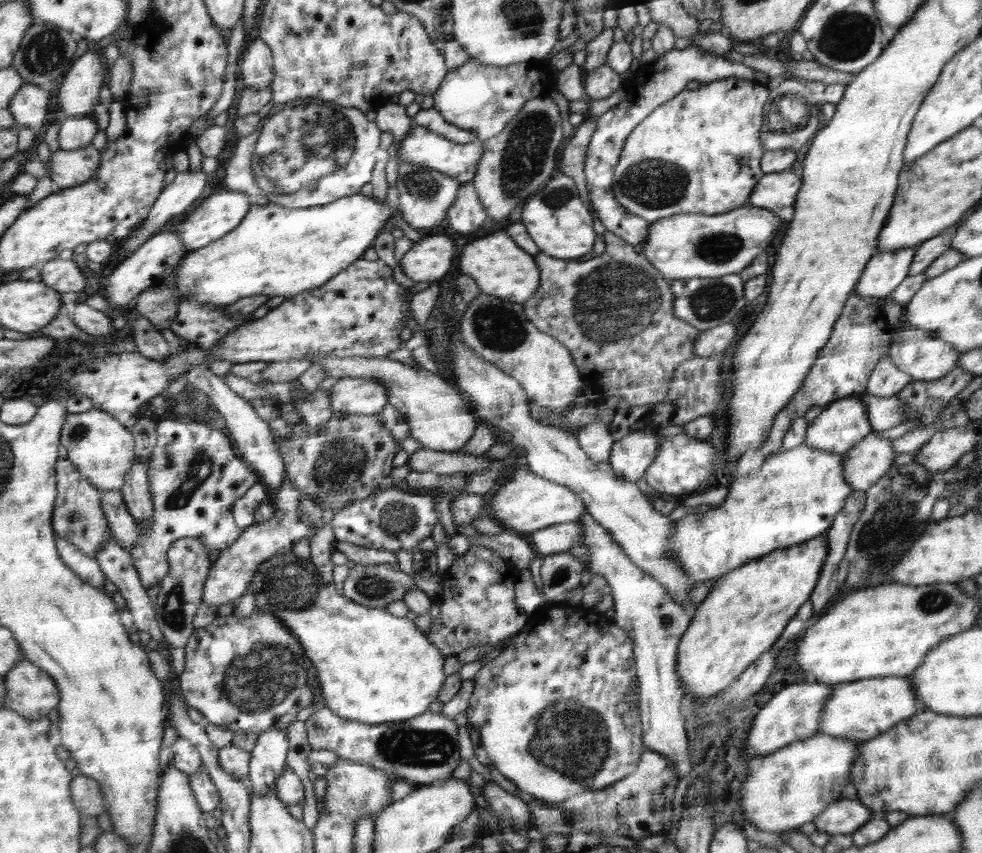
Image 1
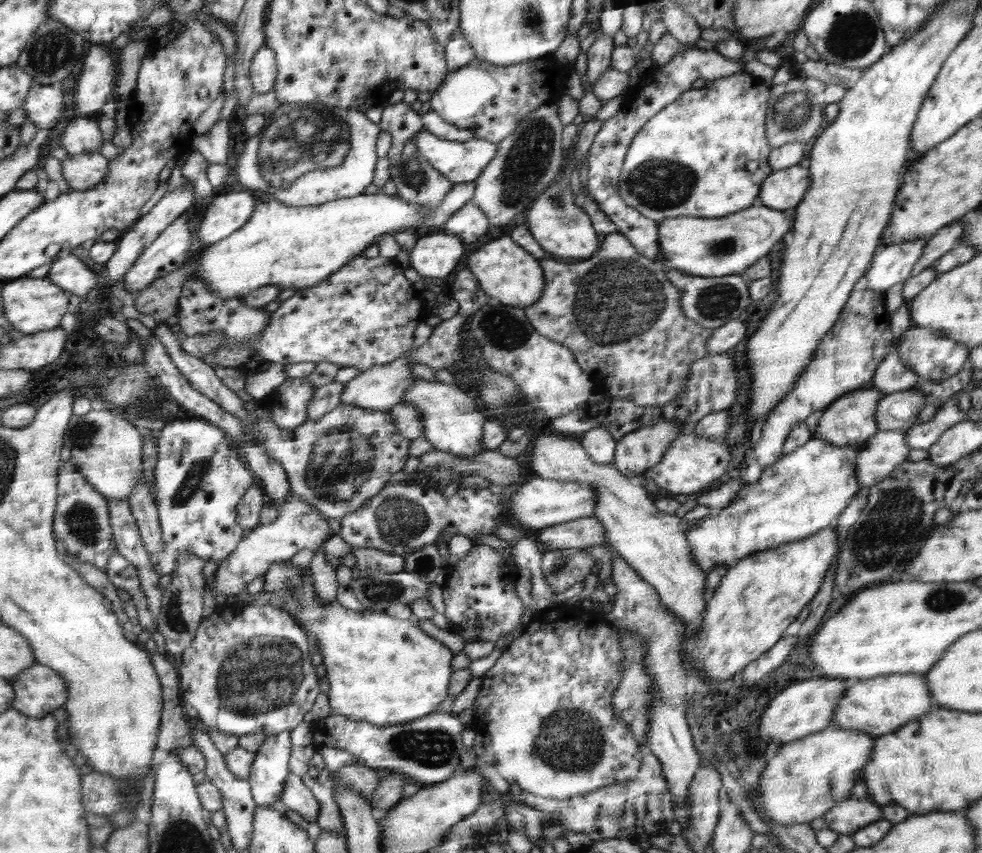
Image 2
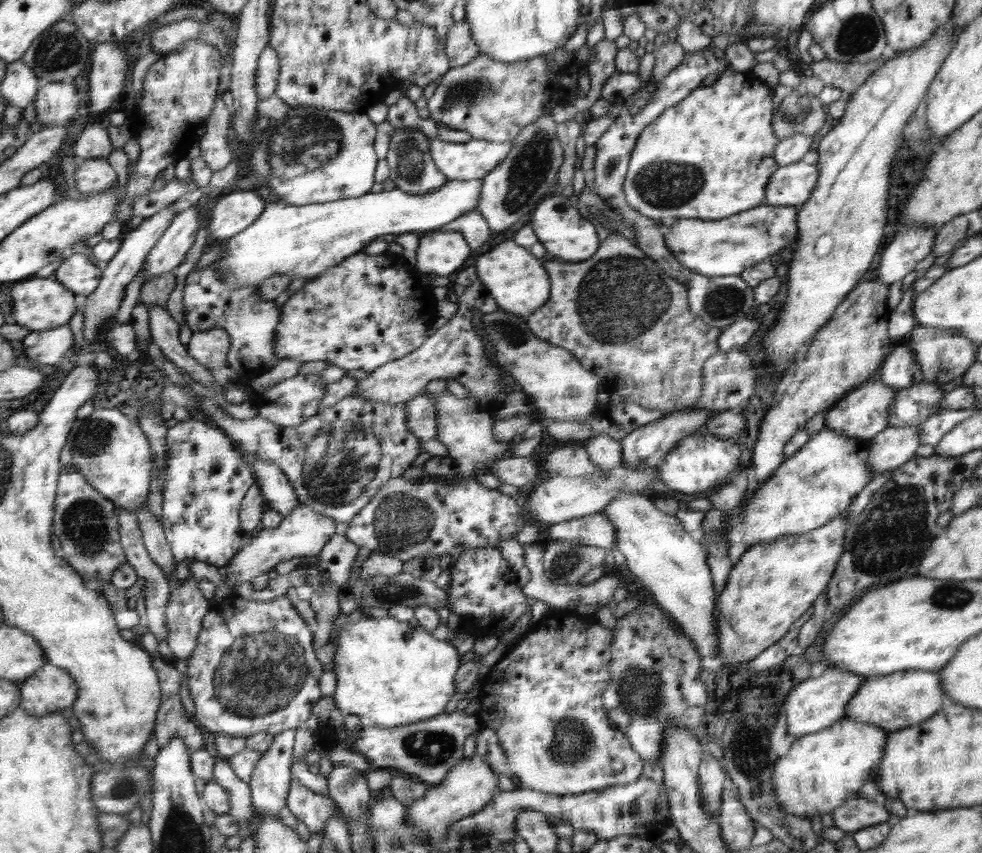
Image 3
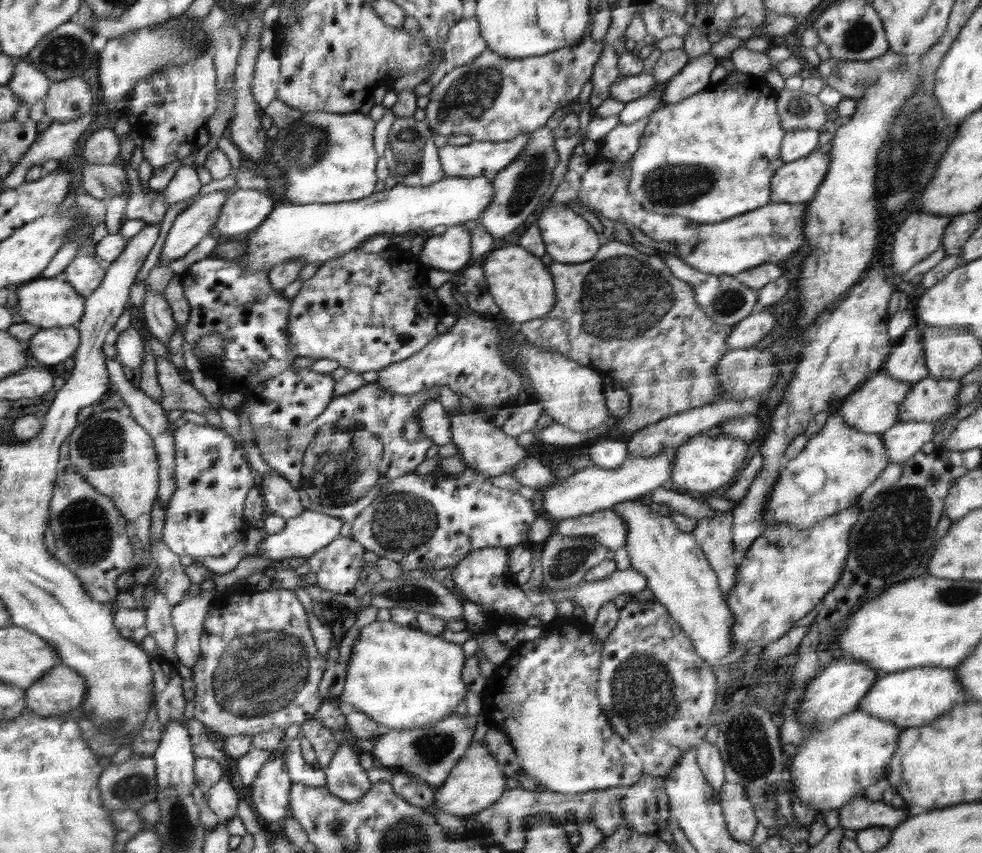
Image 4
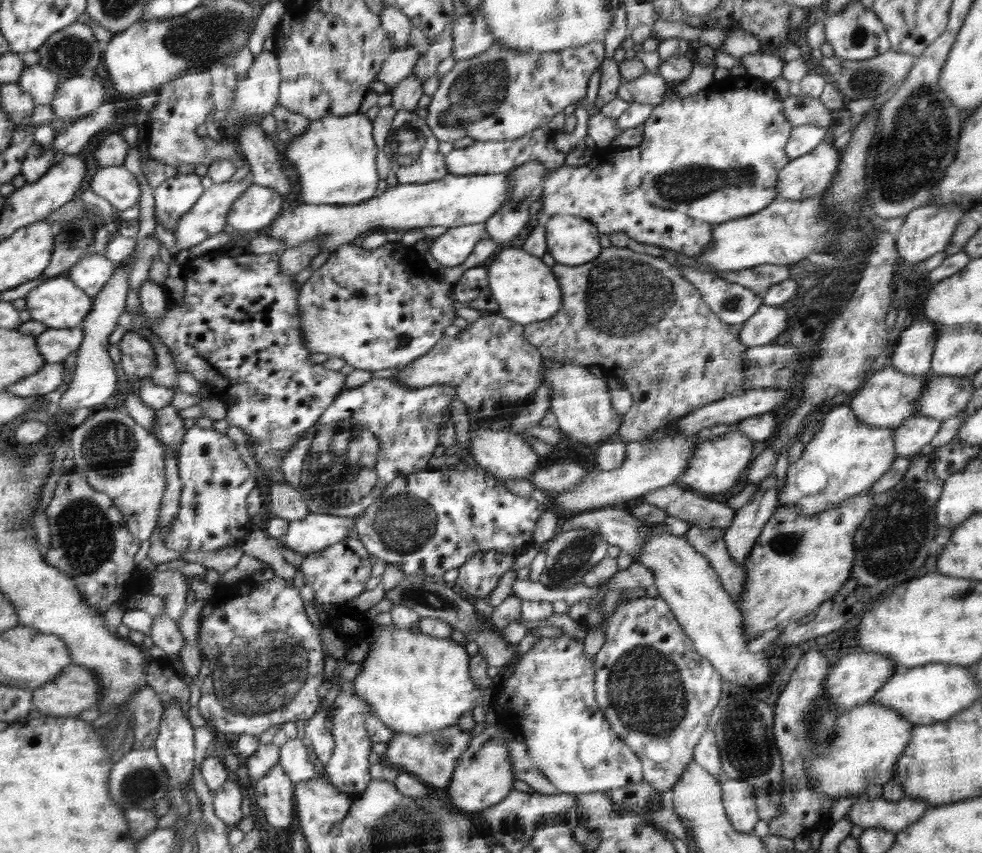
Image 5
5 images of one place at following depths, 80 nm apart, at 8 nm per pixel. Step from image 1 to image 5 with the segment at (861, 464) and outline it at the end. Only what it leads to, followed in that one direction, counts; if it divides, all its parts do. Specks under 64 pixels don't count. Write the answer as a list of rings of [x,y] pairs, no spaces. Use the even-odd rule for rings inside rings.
[[[930,416],[907,418],[900,426],[893,429],[894,450],[898,457],[915,457],[921,448],[930,441],[938,430],[942,421]]]

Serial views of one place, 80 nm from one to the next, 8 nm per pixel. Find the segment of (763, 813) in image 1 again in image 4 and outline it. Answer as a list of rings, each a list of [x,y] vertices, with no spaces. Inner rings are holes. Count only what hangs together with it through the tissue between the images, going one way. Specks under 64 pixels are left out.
[[[855,709],[837,718],[828,729],[812,733],[798,748],[790,764],[785,764],[787,788],[809,808],[821,812],[838,810],[853,798],[864,796],[868,786],[885,778],[887,765],[899,741],[902,728]]]

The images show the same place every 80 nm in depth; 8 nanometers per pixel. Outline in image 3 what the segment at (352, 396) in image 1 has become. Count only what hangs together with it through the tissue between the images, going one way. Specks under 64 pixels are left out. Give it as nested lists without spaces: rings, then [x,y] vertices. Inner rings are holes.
[[[474,266],[460,271],[451,285],[451,290],[458,296],[458,312],[444,324],[438,324],[436,332],[428,336],[427,340],[410,355],[370,370],[366,378],[357,382],[352,395],[363,396],[368,402],[400,404],[418,396],[429,386],[430,381],[436,378],[458,380],[466,390],[474,394],[473,400],[478,405],[479,400],[492,402],[500,396],[500,392],[504,392],[502,372],[496,368],[496,364],[490,358],[484,356],[486,344],[482,344],[482,336],[476,332],[476,326],[472,324],[475,313],[487,314],[498,309],[496,302],[489,299]]]

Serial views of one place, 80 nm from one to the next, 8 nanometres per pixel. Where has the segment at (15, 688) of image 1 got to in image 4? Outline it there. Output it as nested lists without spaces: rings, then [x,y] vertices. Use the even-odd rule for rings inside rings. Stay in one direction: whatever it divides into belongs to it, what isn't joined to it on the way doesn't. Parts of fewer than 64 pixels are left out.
[[[54,665],[34,685],[25,689],[25,706],[36,715],[76,713],[87,696],[83,675],[69,666]]]

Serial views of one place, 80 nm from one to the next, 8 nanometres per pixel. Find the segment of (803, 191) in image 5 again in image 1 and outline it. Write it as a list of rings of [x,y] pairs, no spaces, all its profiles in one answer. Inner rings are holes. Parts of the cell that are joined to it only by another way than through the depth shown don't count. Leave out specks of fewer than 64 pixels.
[[[793,169],[765,174],[755,186],[748,204],[776,212],[795,204],[802,184],[802,175],[796,175]]]

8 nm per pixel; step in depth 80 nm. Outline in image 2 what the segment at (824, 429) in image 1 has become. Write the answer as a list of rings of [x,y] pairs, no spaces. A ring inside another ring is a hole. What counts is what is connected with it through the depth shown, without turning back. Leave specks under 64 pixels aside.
[[[867,387],[840,397],[823,410],[812,437],[827,440],[834,446],[859,448],[867,438],[876,434],[877,426],[874,413],[876,412],[877,402],[884,395],[886,395],[884,392],[877,390],[875,387]]]

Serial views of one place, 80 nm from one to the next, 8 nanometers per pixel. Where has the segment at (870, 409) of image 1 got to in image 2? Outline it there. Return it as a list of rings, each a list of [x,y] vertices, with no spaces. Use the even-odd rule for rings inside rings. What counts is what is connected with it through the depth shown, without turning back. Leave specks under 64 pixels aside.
[[[915,387],[884,395],[877,402],[874,413],[877,430],[908,429],[914,426],[924,406],[923,392]]]

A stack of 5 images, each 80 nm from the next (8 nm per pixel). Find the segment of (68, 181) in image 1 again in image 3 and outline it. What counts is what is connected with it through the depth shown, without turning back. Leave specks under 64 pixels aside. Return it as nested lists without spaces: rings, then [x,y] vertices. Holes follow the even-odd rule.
[[[83,159],[76,164],[74,182],[78,192],[86,195],[96,194],[116,185],[117,174],[107,159]]]

